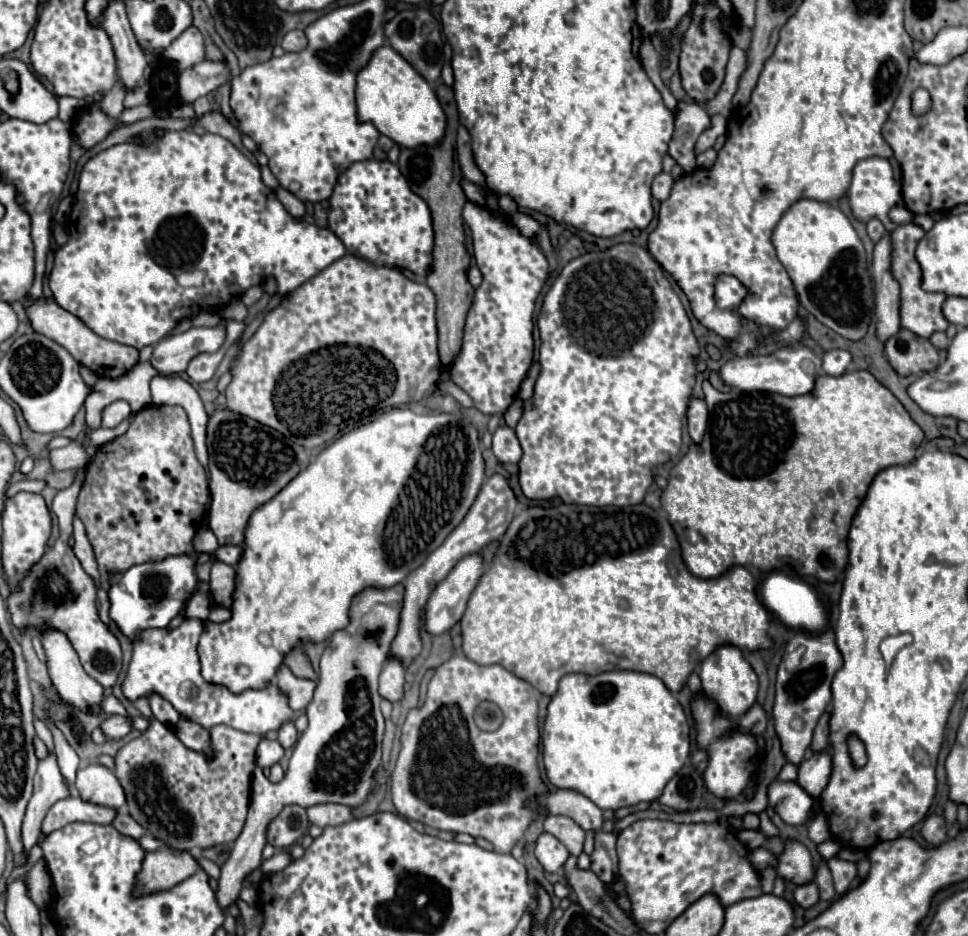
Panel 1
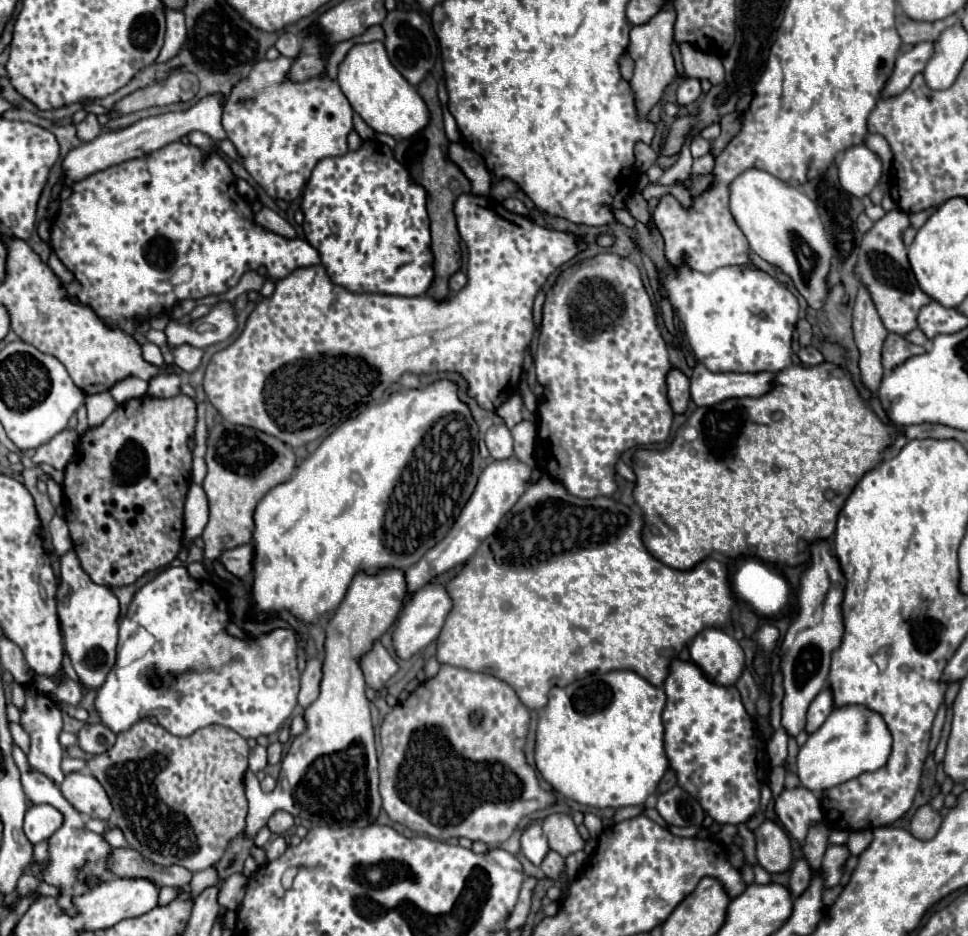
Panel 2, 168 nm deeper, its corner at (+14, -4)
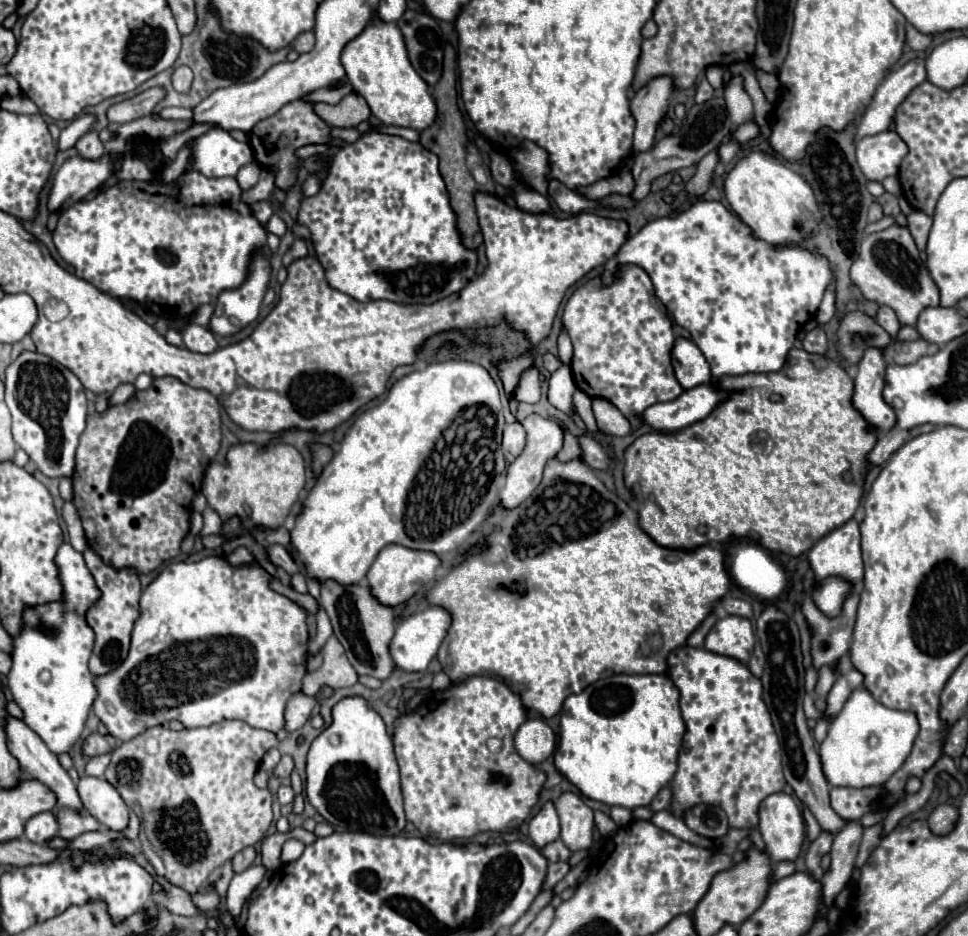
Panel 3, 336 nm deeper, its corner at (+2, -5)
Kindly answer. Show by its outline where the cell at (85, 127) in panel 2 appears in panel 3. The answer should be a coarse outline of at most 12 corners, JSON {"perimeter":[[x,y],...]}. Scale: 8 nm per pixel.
{"perimeter":[[87,132],[77,140],[81,158],[101,158],[105,154],[97,132]]}

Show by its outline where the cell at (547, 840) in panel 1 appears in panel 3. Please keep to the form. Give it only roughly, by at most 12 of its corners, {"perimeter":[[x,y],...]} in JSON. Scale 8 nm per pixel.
{"perimeter":[[545,802],[529,820],[529,838],[537,848],[559,838],[559,816]]}

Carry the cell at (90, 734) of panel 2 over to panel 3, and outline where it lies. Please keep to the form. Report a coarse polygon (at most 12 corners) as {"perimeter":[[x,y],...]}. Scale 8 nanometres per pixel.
{"perimeter":[[91,734],[83,742],[83,754],[93,758],[115,748],[113,736]]}

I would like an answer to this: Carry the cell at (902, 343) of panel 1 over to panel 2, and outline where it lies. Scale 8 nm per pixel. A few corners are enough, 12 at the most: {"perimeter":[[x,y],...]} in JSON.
{"perimeter":[[889,333],[883,343],[883,369],[895,369],[925,353],[903,335]]}

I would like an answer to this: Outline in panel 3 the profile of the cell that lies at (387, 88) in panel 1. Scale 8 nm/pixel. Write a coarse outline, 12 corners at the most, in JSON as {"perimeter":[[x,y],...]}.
{"perimeter":[[371,16],[341,52],[353,92],[387,126],[435,120],[395,22]]}

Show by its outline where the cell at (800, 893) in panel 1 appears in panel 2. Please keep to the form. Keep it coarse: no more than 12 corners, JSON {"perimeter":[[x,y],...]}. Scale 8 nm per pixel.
{"perimeter":[[803,861],[791,871],[789,891],[799,897],[811,881],[811,869]]}

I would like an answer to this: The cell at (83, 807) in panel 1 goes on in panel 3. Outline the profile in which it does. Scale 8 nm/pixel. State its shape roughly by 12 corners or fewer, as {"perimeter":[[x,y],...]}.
{"perimeter":[[41,812],[25,824],[25,838],[37,844],[57,834],[53,812]]}

